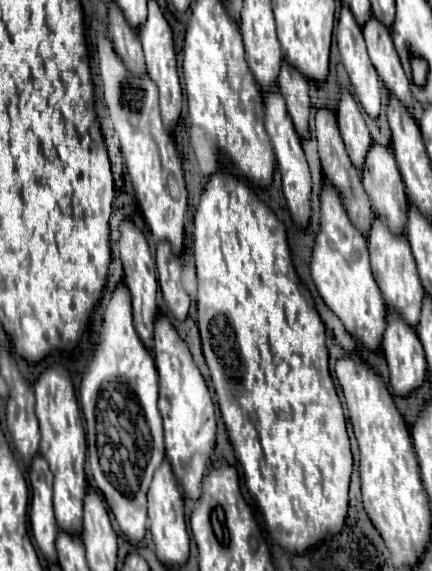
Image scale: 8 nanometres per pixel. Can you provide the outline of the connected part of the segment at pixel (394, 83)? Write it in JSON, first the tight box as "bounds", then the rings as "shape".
{"bounds":[364,17,412,109],"shape":[[[370,17],[364,25],[364,39],[368,45],[370,59],[378,71],[378,77],[384,81],[392,95],[396,95],[404,105],[408,105],[408,109],[412,109],[410,83],[392,45],[388,27],[384,27],[376,17]]]}

